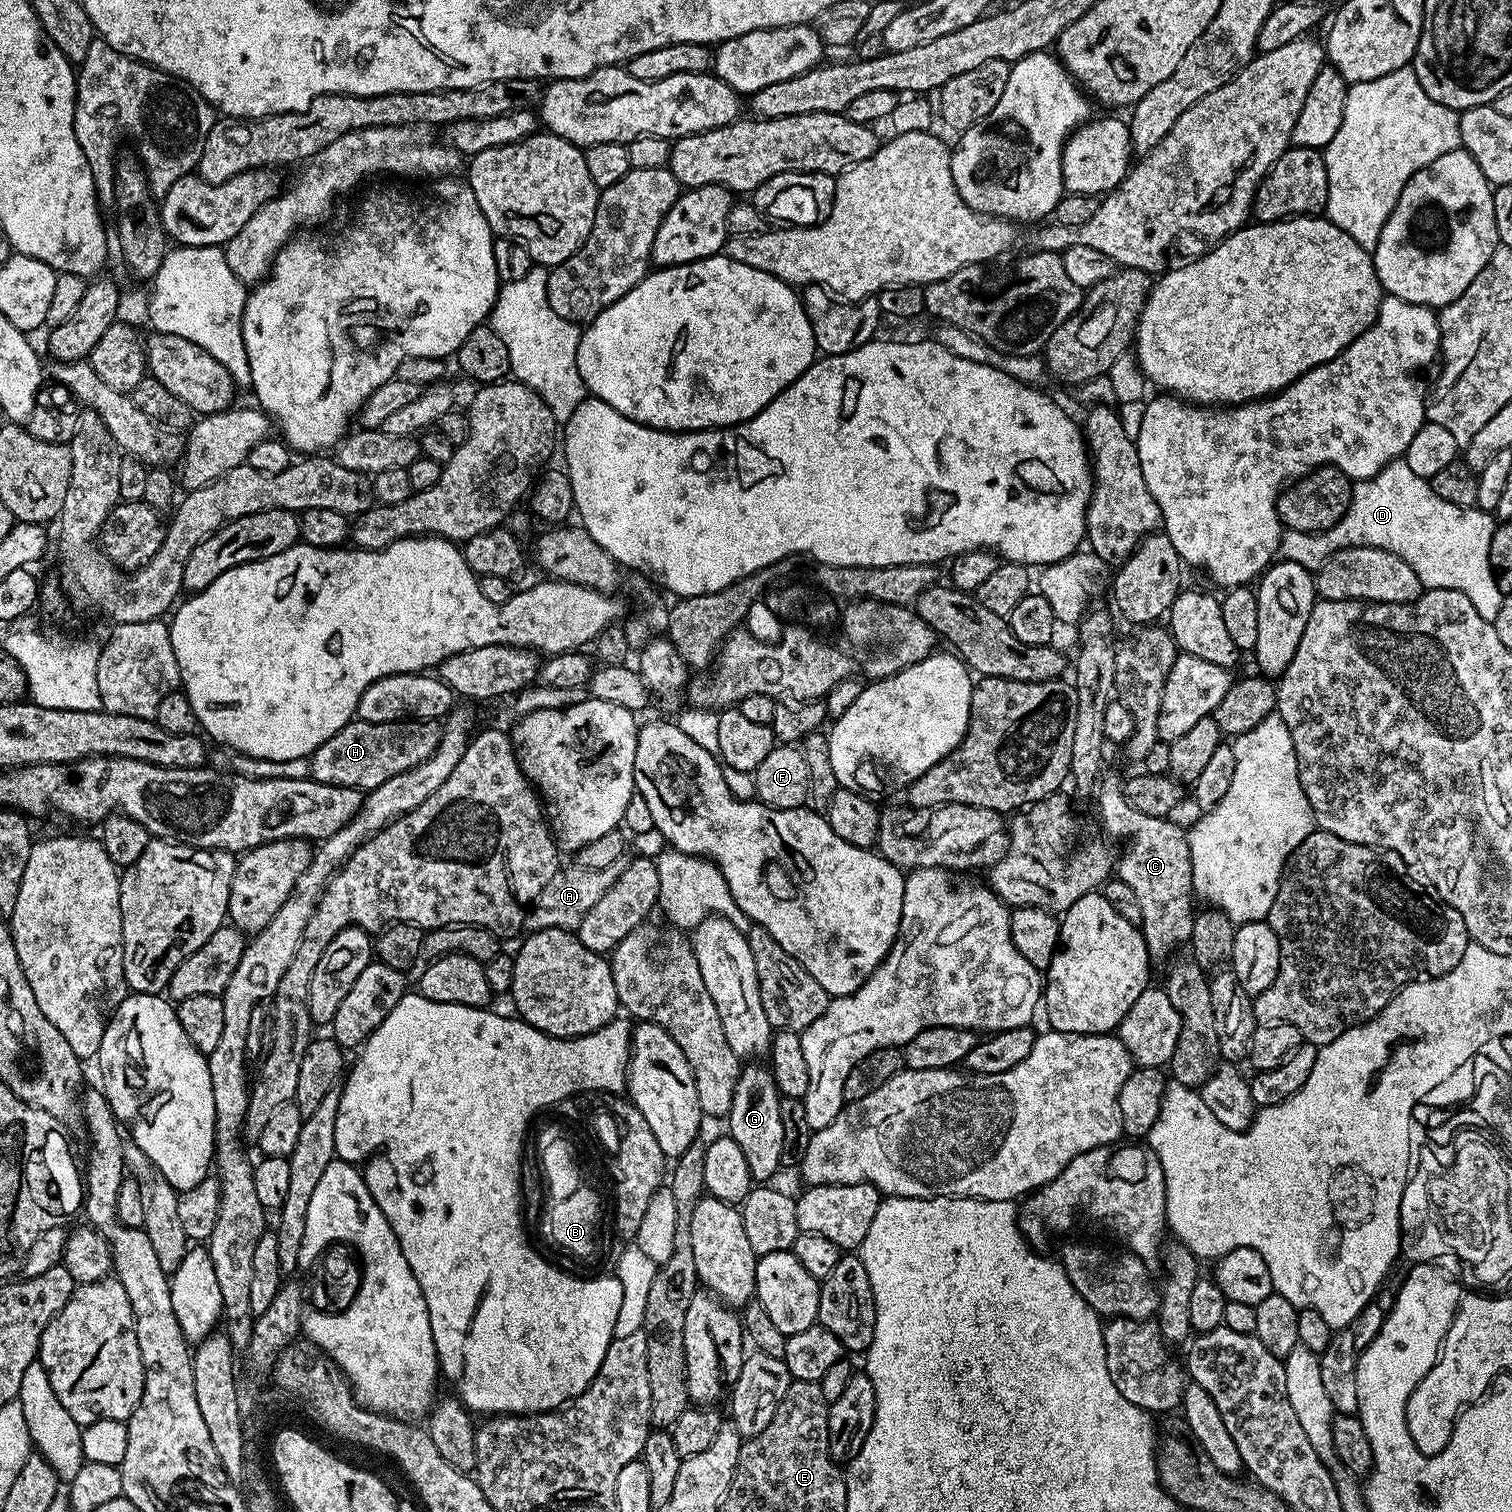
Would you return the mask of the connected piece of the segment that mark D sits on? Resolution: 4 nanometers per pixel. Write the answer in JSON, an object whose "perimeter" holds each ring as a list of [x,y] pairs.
{"perimeter":[[[1402,458],[1399,460],[1392,460],[1384,467],[1378,474],[1374,474],[1368,480],[1358,480],[1352,485],[1352,501],[1346,510],[1346,514],[1329,532],[1294,532],[1291,530],[1285,531],[1280,538],[1280,550],[1278,553],[1279,559],[1289,560],[1290,562],[1298,562],[1298,566],[1315,570],[1338,550],[1343,548],[1381,548],[1390,554],[1398,554],[1398,558],[1402,558],[1402,562],[1406,562],[1406,566],[1410,566],[1410,570],[1414,570],[1414,574],[1418,574],[1418,578],[1424,584],[1425,589],[1430,588],[1453,588],[1462,594],[1466,594],[1466,598],[1470,598],[1470,602],[1474,602],[1474,610],[1478,610],[1478,614],[1482,614],[1482,618],[1495,621],[1498,618],[1498,610],[1502,606],[1504,596],[1501,593],[1499,586],[1496,585],[1496,573],[1492,571],[1490,566],[1490,542],[1492,535],[1496,533],[1498,524],[1494,519],[1493,513],[1484,512],[1482,509],[1474,508],[1459,508],[1454,506],[1454,502],[1446,502],[1443,498],[1438,498],[1438,494],[1434,494],[1431,483],[1425,477],[1414,474],[1414,470],[1410,470],[1410,466]]]}

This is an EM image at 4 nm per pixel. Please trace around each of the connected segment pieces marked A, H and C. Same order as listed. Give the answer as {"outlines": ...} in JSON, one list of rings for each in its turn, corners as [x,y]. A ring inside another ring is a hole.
{"outlines":[[[[625,855],[618,858],[618,862],[606,866],[602,870],[586,870],[575,866],[561,867],[554,874],[554,878],[550,878],[550,882],[546,882],[546,886],[542,886],[542,894],[538,894],[536,903],[528,909],[524,928],[528,932],[537,932],[547,928],[579,929],[582,918],[586,918],[586,914],[590,914],[590,909],[598,903],[598,898],[606,895],[606,890],[610,890],[610,886],[614,886],[614,882],[618,882],[618,874],[622,874],[622,870],[626,870],[628,861],[629,857]]],[[[353,718],[349,724],[342,726],[342,730],[338,730],[338,734],[334,734],[334,738],[322,742],[322,746],[318,746],[318,750],[312,753],[310,757],[311,779],[323,784],[350,786],[361,790],[377,788],[382,786],[382,782],[386,782],[386,778],[394,778],[394,774],[402,774],[426,762],[426,758],[435,750],[436,743],[440,741],[440,730],[441,725],[434,720],[366,722]]],[[[1101,775],[1098,781],[1098,796],[1100,792],[1100,820],[1104,828],[1112,836],[1132,836],[1128,840],[1128,849],[1118,856],[1118,878],[1134,890],[1142,910],[1142,920],[1139,929],[1144,933],[1149,961],[1164,960],[1168,962],[1181,951],[1180,948],[1189,943],[1194,930],[1196,912],[1192,908],[1194,893],[1192,890],[1192,863],[1190,862],[1190,842],[1187,831],[1175,824],[1175,819],[1163,816],[1142,814],[1142,810],[1134,810],[1130,802],[1126,802],[1126,794],[1121,777]]]]}

